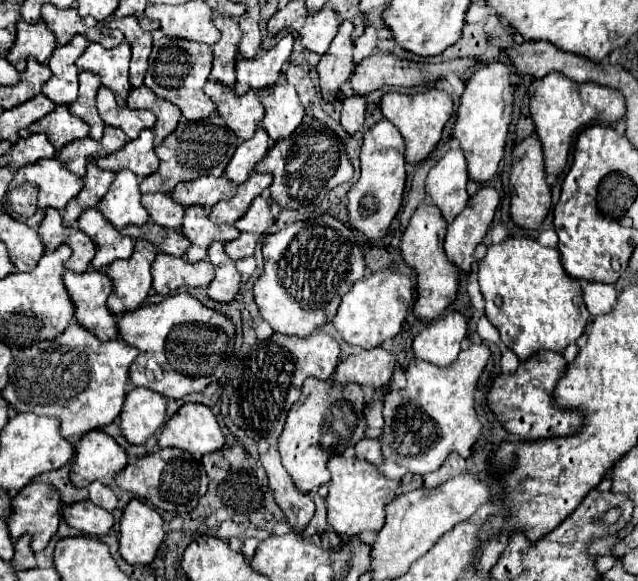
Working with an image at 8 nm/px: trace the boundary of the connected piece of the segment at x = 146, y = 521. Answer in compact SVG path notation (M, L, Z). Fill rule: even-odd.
M132 499L120 521L120 555L132 565L148 565L154 561L166 537L160 513L140 499Z

